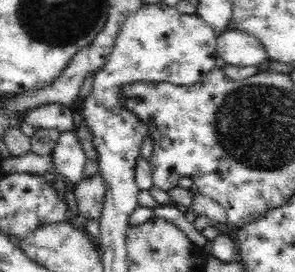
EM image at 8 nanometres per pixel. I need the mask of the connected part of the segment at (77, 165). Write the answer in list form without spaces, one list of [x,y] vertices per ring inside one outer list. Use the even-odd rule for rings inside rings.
[[[77,129],[69,130],[60,135],[51,156],[54,158],[58,174],[67,178],[70,187],[81,181],[87,156],[77,136]]]

